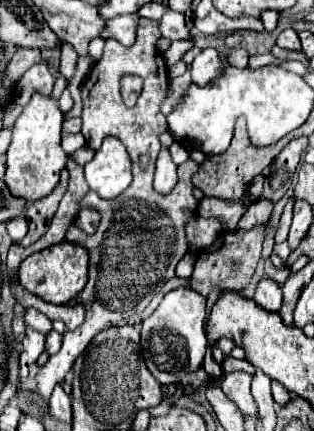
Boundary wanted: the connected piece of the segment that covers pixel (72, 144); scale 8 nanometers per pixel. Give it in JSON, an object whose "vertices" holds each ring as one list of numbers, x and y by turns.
{"vertices":[[62,133,61,145,66,153,74,153,76,149,80,149,84,145,84,136,79,133]]}

